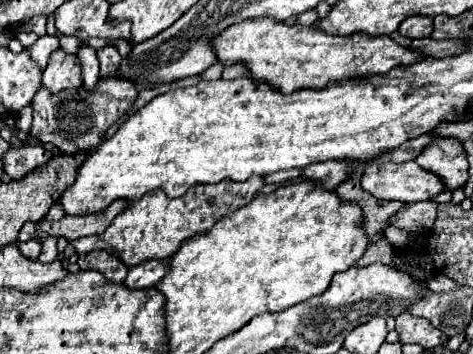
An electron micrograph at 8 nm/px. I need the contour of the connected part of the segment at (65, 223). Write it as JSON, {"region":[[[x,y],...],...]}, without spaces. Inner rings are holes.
{"region":[[[115,200],[105,212],[95,212],[91,216],[69,216],[65,214],[59,222],[39,222],[39,232],[47,232],[51,236],[65,236],[67,240],[77,240],[83,236],[101,234],[113,218],[127,208],[127,200]]]}

